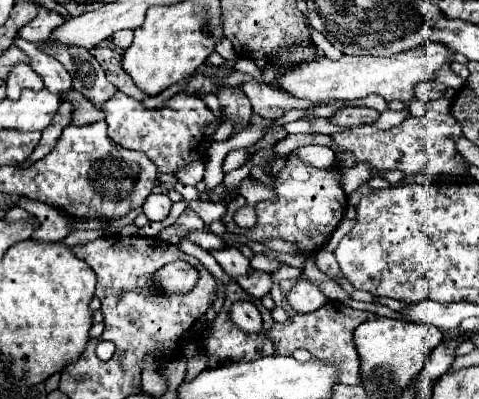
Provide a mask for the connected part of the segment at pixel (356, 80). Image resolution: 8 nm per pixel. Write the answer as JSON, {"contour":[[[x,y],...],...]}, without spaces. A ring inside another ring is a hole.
{"contour":[[[426,42],[422,46],[416,46],[412,50],[392,54],[386,58],[378,56],[342,56],[340,60],[330,60],[330,58],[320,58],[314,62],[306,62],[294,68],[288,68],[284,72],[278,72],[268,64],[262,70],[262,78],[266,84],[280,84],[282,90],[286,90],[292,96],[306,98],[310,102],[320,102],[320,100],[352,100],[360,98],[366,94],[380,94],[384,100],[402,100],[408,102],[414,98],[414,88],[418,82],[424,80],[434,80],[436,72],[442,66],[452,64],[454,52],[440,44],[440,42]]]}

